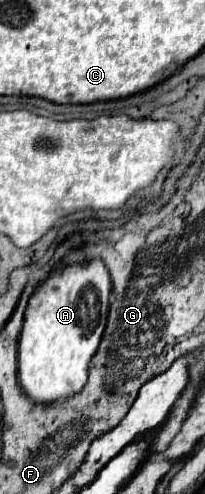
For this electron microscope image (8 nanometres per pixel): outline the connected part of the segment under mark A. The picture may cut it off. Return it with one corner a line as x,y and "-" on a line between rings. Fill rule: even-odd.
101,260
53,272
31,296
19,336
17,384
35,404
57,404
83,390
89,362
101,342
109,312
111,280

